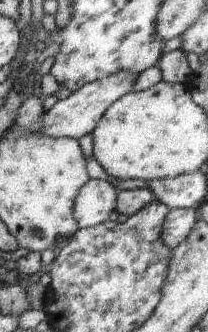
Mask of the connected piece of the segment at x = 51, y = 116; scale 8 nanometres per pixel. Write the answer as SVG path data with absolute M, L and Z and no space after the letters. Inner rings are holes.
M123 71L107 75L95 82L86 84L82 89L70 94L65 100L58 100L43 115L43 134L55 138L76 138L84 137L93 131L101 123L102 117L109 111L121 97L134 92L138 74L131 71Z

